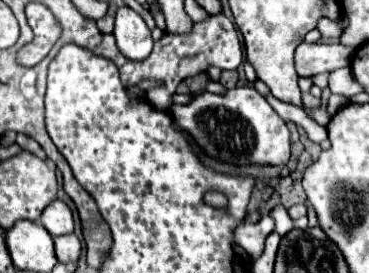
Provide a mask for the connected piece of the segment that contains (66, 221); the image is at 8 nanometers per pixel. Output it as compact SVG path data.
M62 200L50 202L50 206L40 216L40 224L52 236L62 236L62 234L72 234L74 232L72 212L70 212L70 208Z

